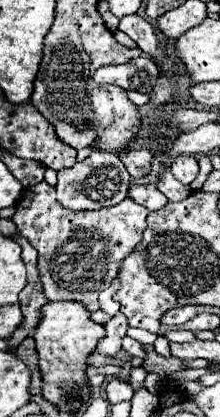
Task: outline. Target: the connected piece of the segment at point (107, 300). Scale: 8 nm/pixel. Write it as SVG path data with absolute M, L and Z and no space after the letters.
M115 279L105 291L101 291L99 295L99 303L101 303L101 309L109 315L115 315L119 311L119 303L113 301L113 293L119 289L119 279Z

